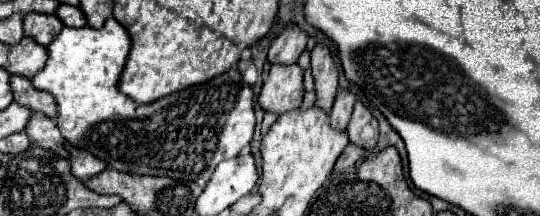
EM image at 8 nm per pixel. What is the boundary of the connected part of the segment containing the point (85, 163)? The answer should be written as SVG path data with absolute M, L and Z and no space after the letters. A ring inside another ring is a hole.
M65 145L65 149L69 151L69 161L71 161L71 173L85 181L93 175L99 175L103 169L105 169L105 161L97 159L97 157L91 157L91 153L85 153L73 145Z

